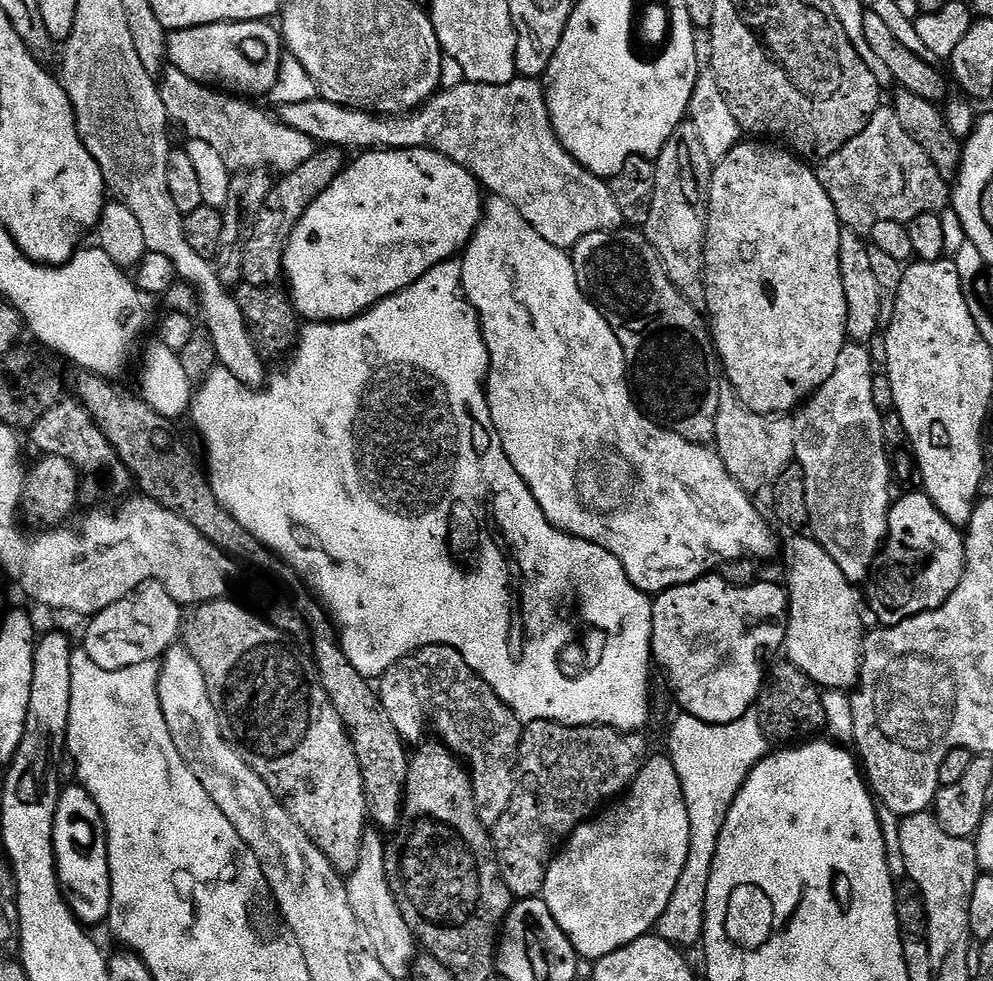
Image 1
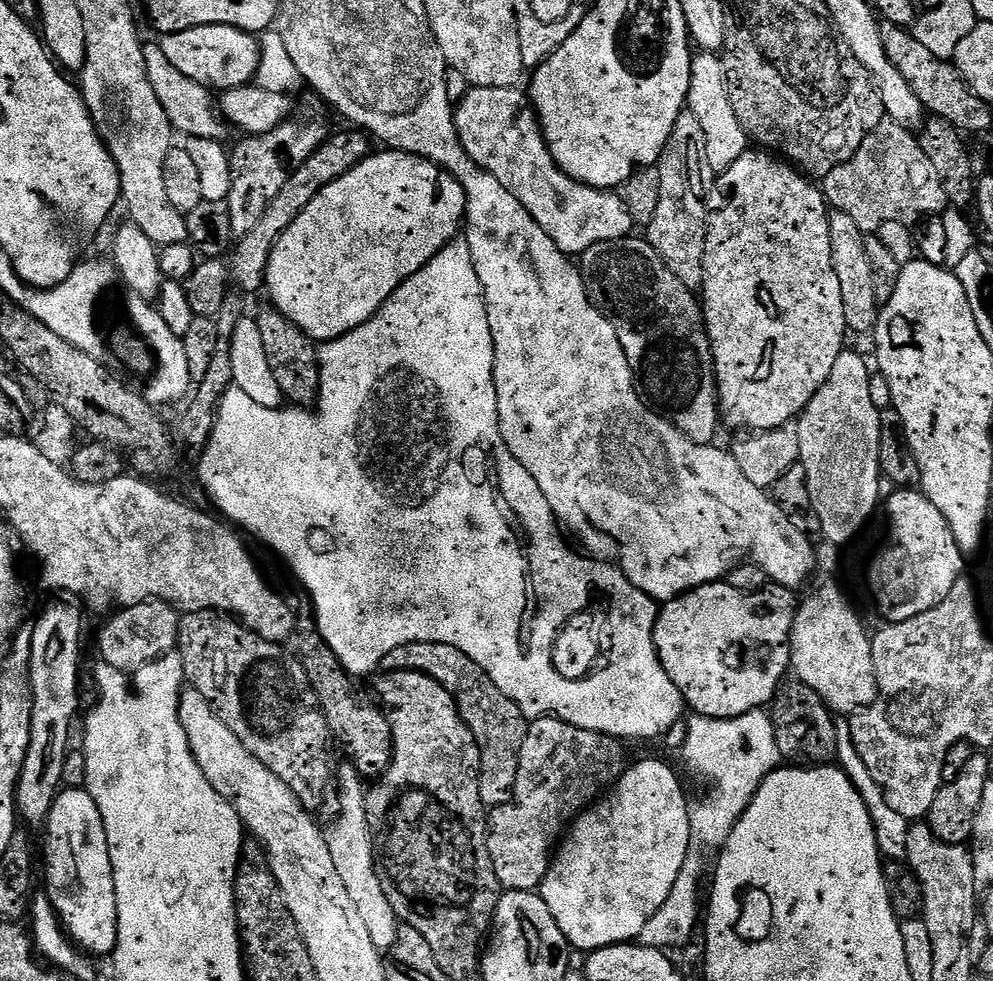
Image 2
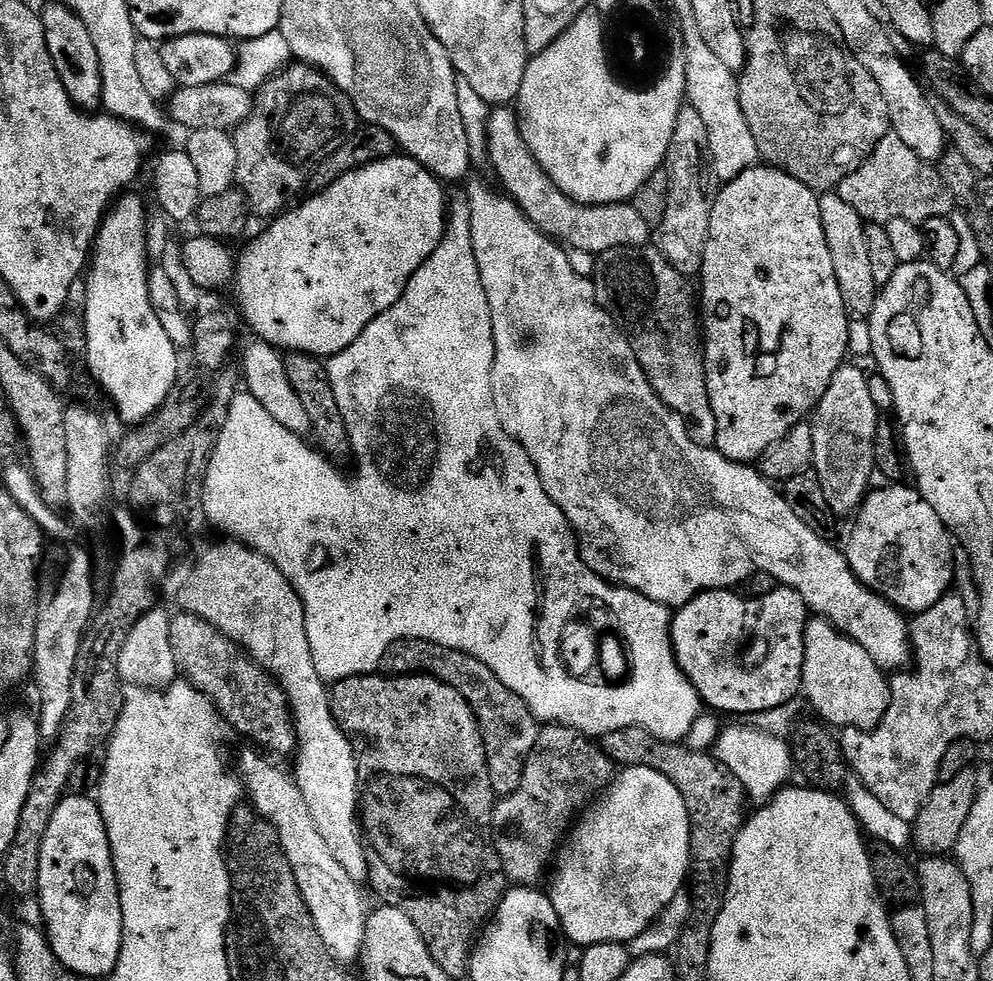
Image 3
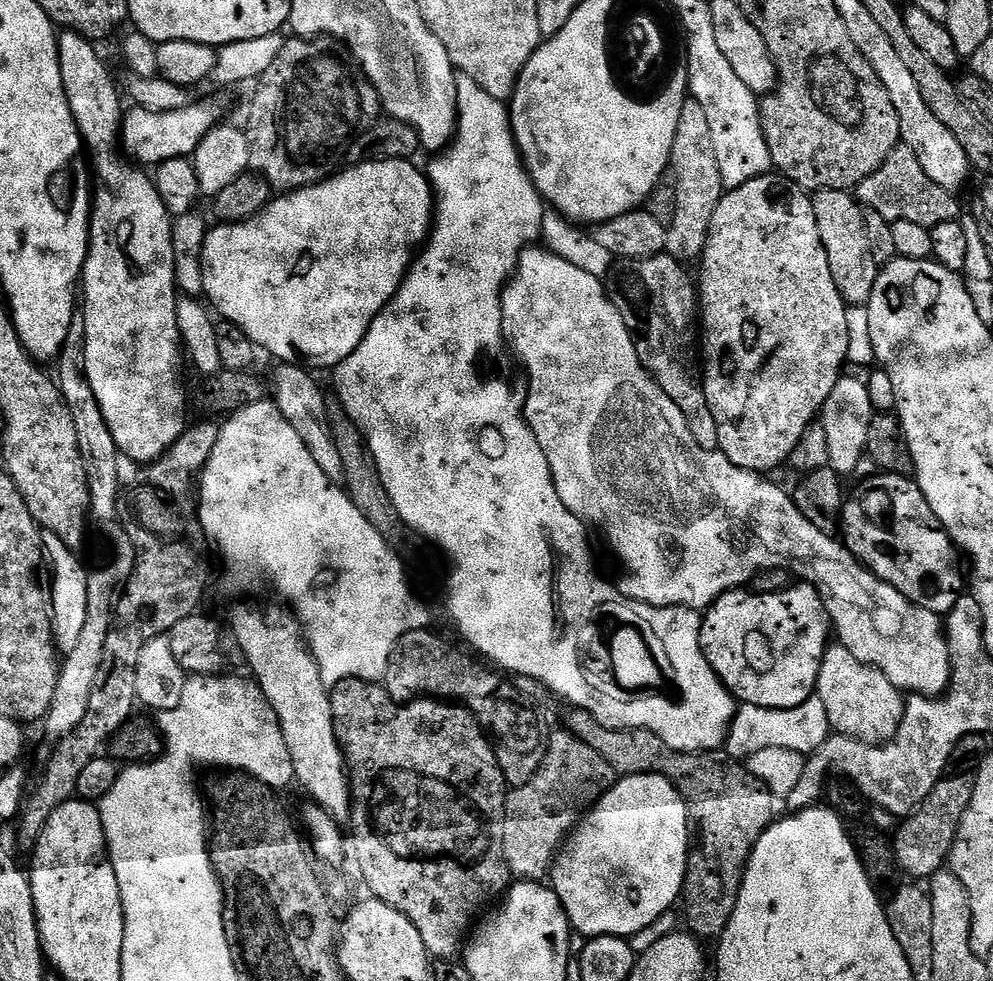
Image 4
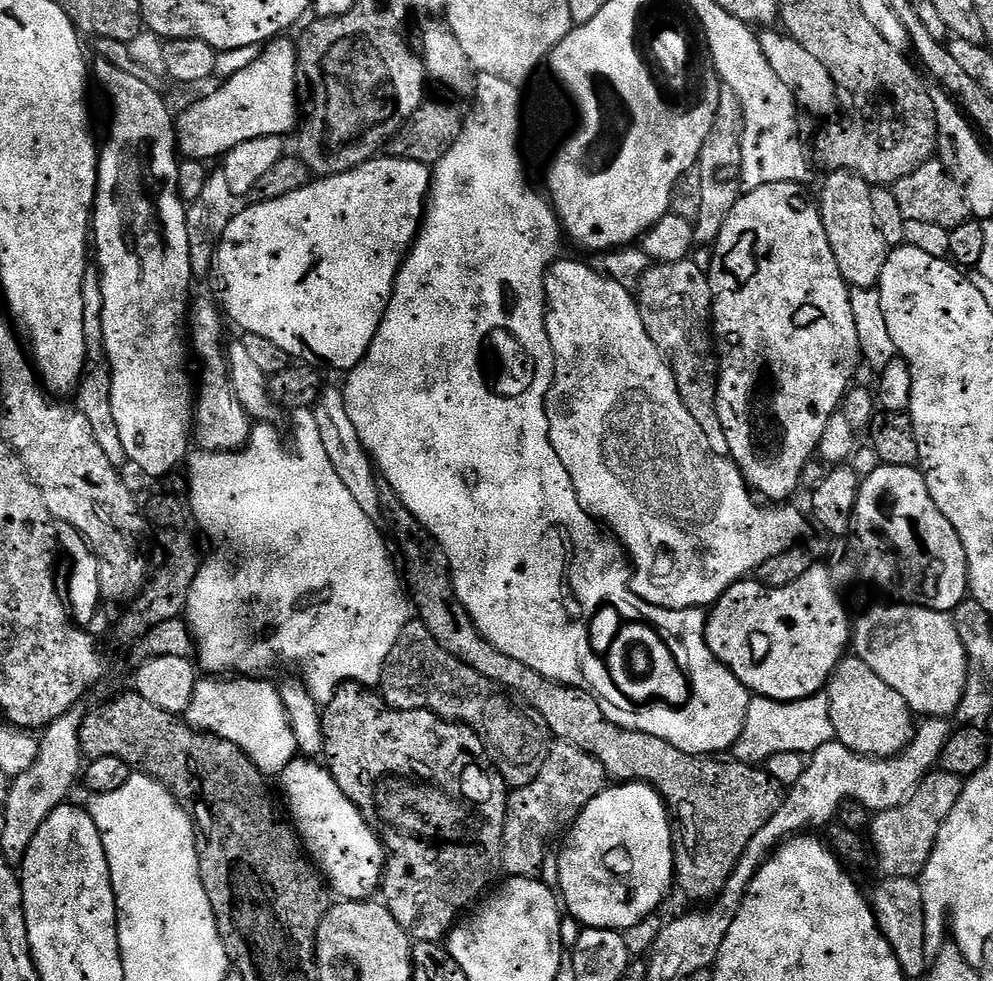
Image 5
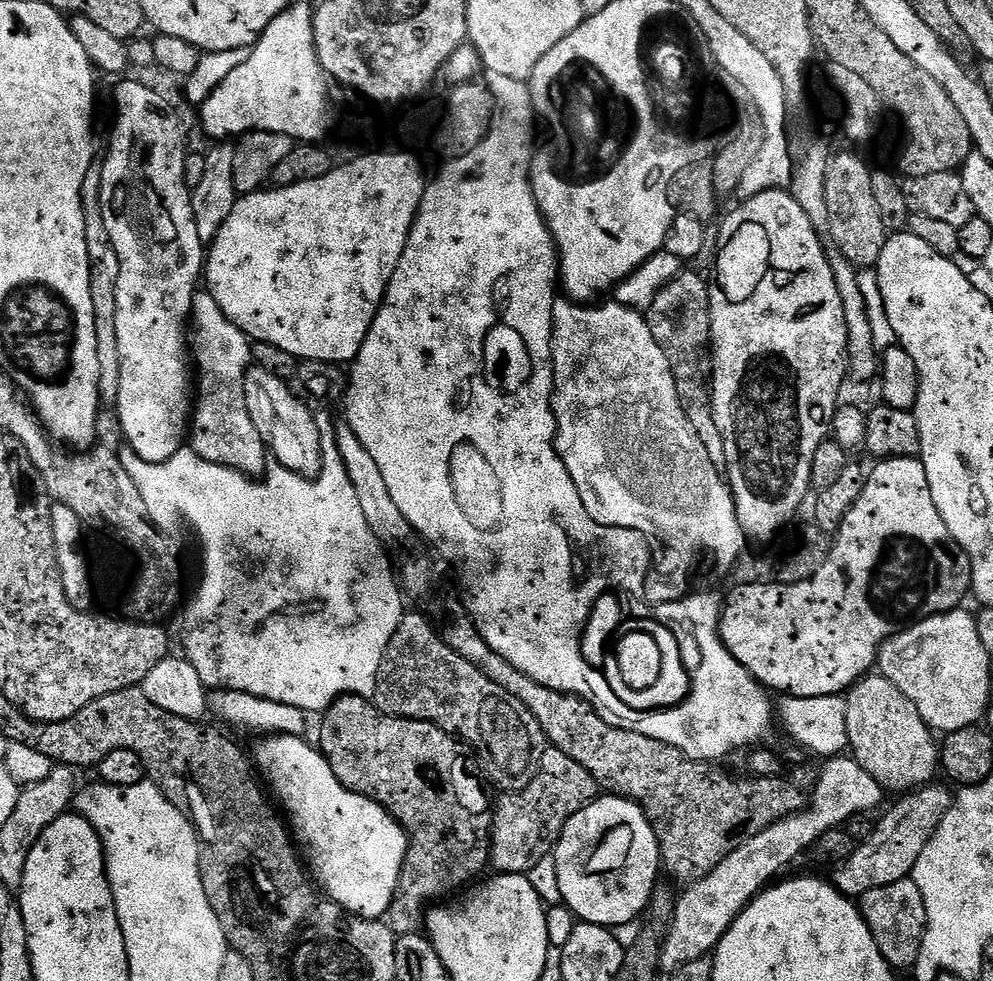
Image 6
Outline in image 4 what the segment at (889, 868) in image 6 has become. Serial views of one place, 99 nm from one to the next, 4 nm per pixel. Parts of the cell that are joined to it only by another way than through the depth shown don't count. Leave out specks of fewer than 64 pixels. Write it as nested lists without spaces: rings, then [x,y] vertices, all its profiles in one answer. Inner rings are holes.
[[[948,774],[930,790],[920,807],[895,829],[894,847],[899,871],[916,882],[927,881],[949,863],[962,818],[974,798],[975,779],[968,774]]]

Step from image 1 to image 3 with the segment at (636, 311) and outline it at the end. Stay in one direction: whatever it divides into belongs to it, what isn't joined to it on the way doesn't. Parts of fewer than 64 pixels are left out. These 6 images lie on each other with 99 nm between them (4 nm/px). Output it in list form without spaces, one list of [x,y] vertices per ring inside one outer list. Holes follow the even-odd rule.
[[[645,246],[599,253],[594,283],[596,301],[618,321],[658,398],[684,419],[698,446],[715,448],[718,422],[706,390],[702,316],[689,277],[674,270],[655,247]]]

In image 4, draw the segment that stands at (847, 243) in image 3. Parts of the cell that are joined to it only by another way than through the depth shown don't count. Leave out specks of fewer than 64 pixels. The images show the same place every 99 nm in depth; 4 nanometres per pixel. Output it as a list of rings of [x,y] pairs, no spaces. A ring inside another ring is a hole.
[[[823,188],[815,193],[812,205],[838,294],[842,294],[847,305],[867,305],[874,290],[878,266],[874,262],[874,254],[870,254],[870,238],[866,238],[865,209],[851,191],[839,188]]]

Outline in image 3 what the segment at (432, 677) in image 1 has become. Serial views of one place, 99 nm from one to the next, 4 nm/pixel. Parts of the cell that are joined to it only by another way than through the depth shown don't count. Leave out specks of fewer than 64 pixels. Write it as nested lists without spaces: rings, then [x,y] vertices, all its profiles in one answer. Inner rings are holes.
[[[400,640],[392,644],[390,650],[386,650],[382,668],[385,673],[394,676],[423,674],[454,686],[454,690],[458,690],[458,694],[462,694],[462,698],[470,702],[476,721],[484,732],[484,742],[488,745],[489,753],[493,757],[500,756],[500,768],[490,767],[492,791],[497,797],[503,798],[518,790],[528,756],[535,750],[540,737],[541,725],[526,702],[522,702],[522,698],[518,698],[514,690],[507,688],[494,674],[494,670],[490,670],[490,666],[478,662],[478,658],[462,650],[438,646],[425,640]]]

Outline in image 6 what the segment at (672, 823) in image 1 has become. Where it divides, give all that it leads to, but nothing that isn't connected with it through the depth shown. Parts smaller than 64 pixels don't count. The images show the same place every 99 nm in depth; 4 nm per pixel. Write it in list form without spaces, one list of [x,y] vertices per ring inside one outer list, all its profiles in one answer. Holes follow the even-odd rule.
[[[601,795],[587,804],[566,826],[554,849],[557,860],[558,887],[563,905],[580,922],[615,926],[637,919],[648,907],[652,891],[658,885],[656,875],[661,875],[660,847],[652,824],[635,800],[623,800],[621,796]]]

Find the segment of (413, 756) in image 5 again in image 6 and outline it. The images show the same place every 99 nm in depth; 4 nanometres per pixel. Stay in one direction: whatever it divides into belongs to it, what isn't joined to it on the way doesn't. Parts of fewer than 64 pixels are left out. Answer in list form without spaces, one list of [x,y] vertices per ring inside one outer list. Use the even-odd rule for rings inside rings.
[[[339,696],[321,720],[324,721],[320,724],[318,747],[338,782],[342,782],[349,792],[357,792],[383,804],[385,810],[404,825],[410,837],[386,923],[397,938],[415,936],[425,927],[426,913],[433,905],[448,898],[443,896],[458,891],[463,884],[471,885],[477,879],[475,876],[484,867],[489,867],[494,800],[484,789],[484,769],[472,749],[464,741],[446,734],[446,730],[430,722],[382,714],[371,699],[363,696]]]

